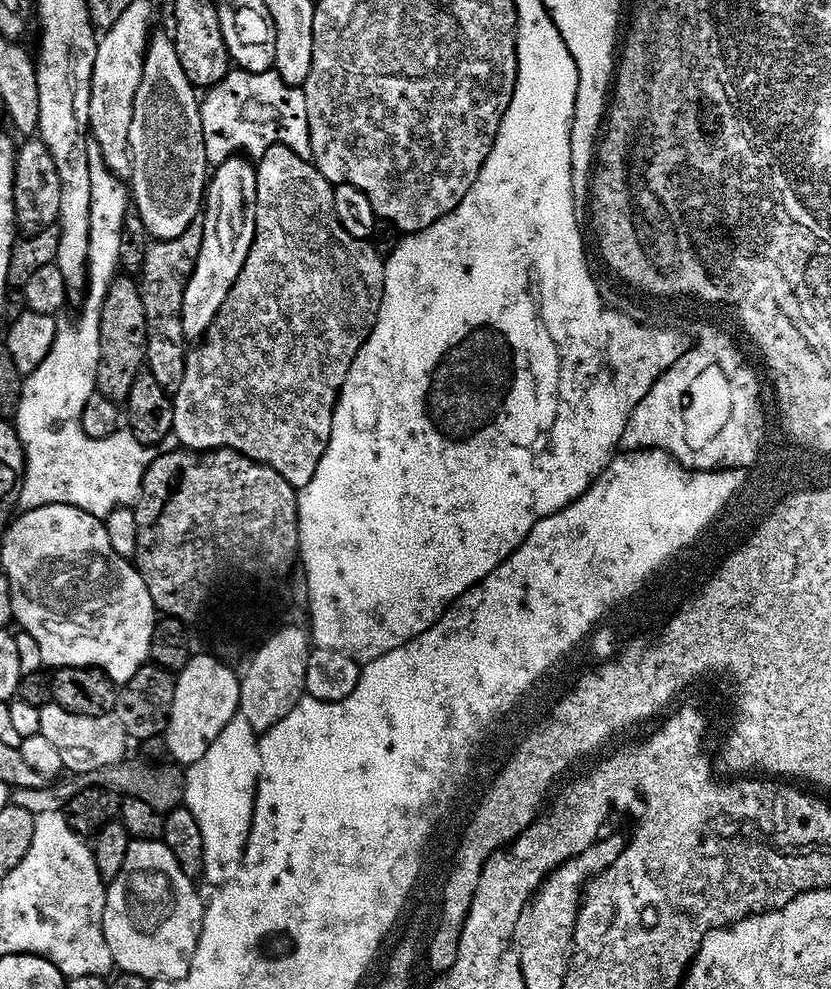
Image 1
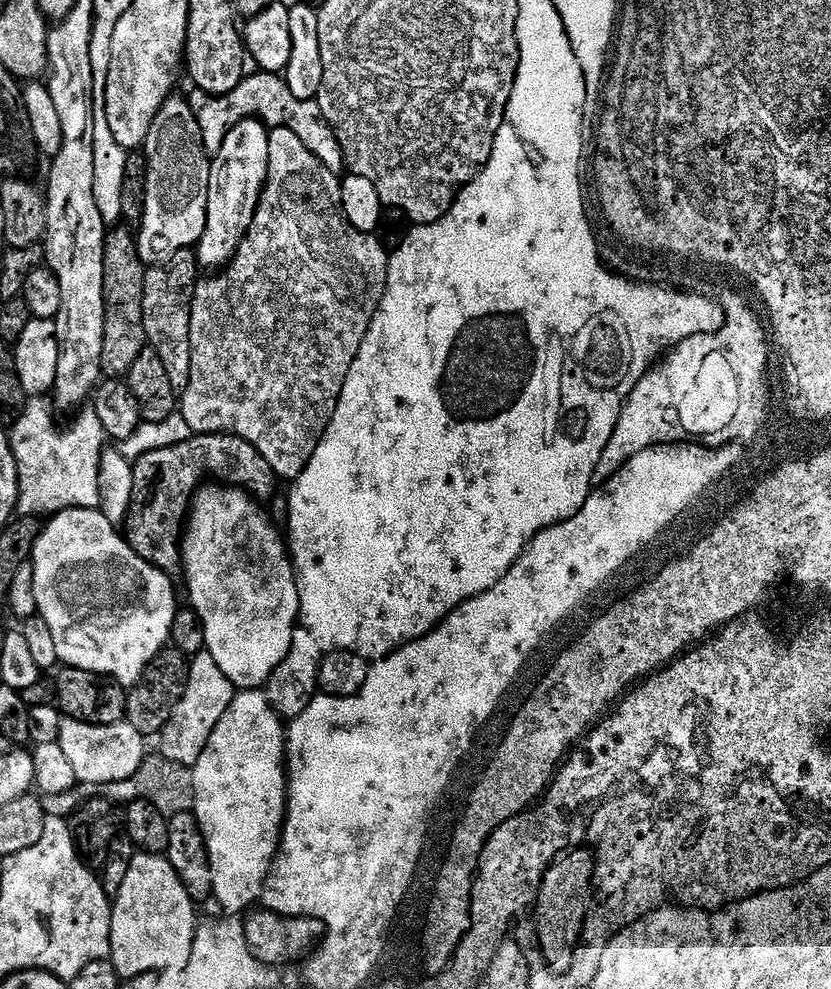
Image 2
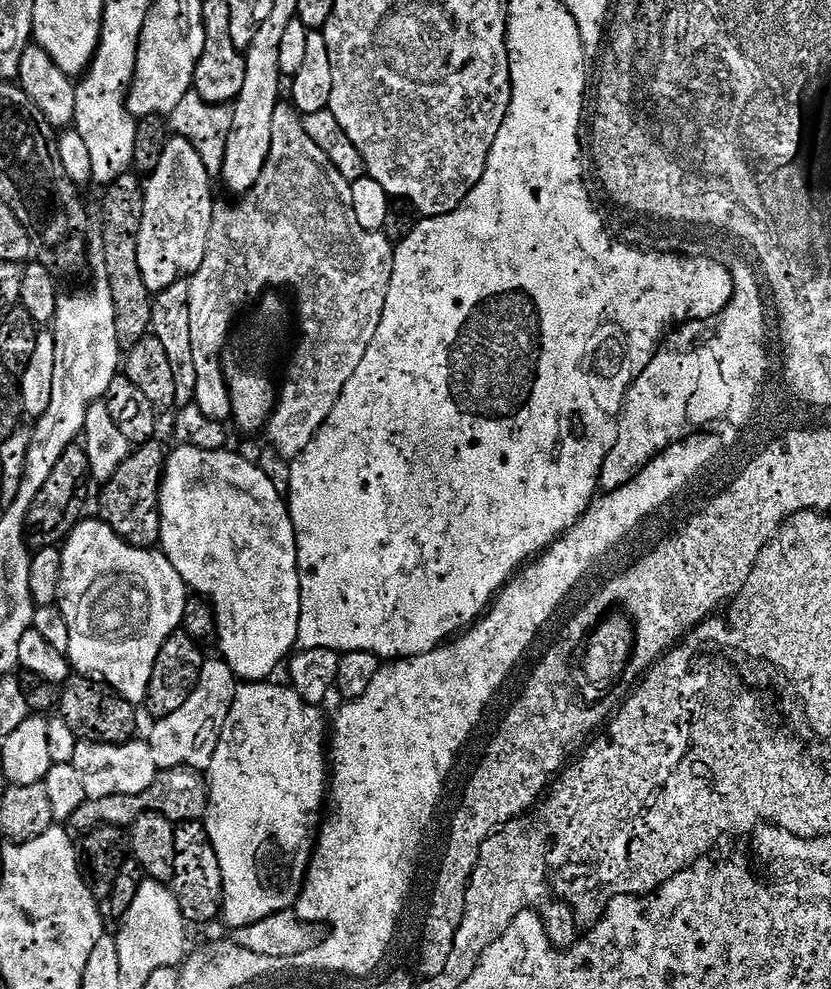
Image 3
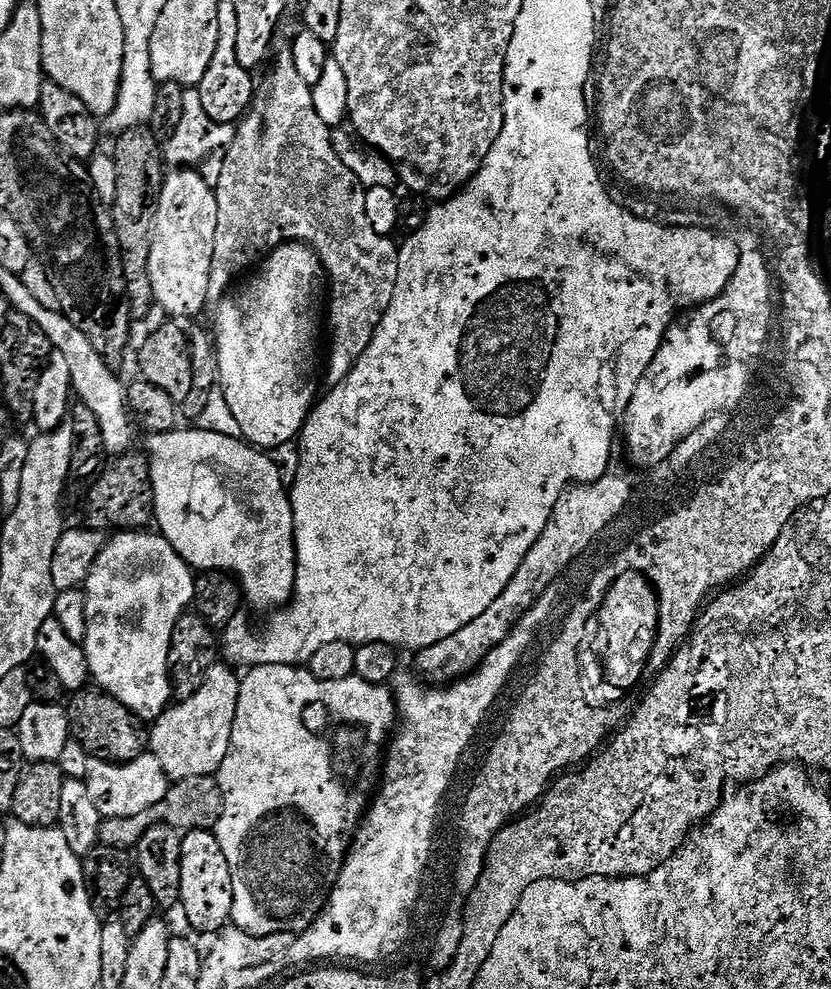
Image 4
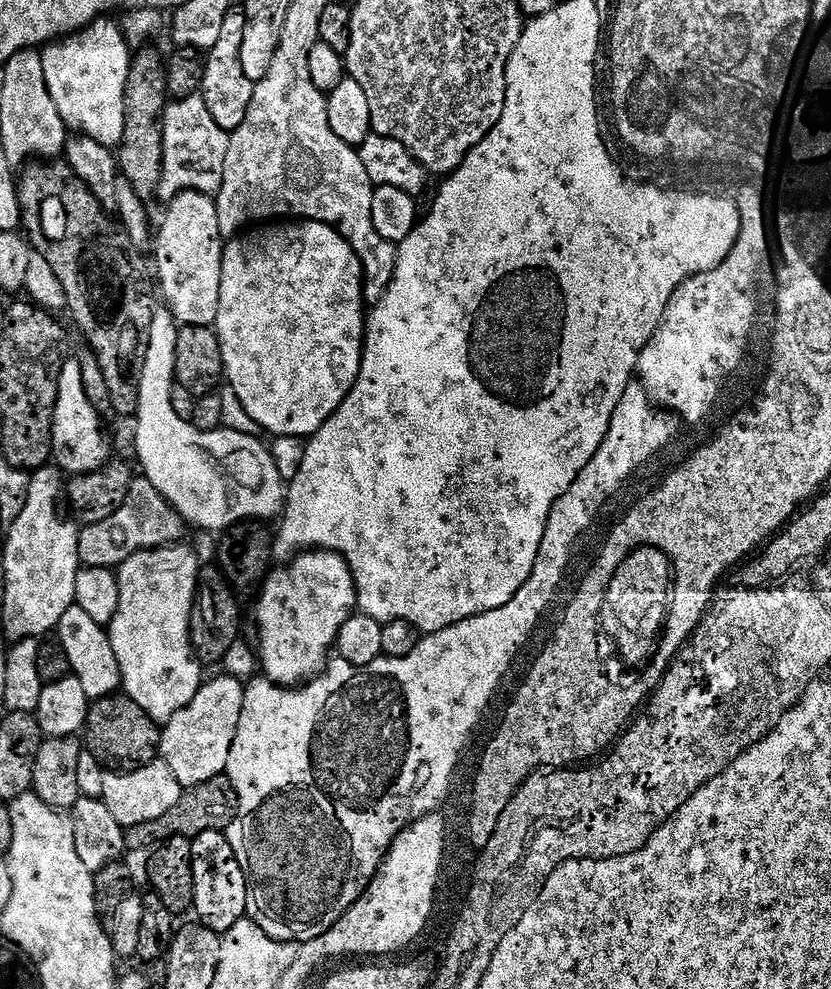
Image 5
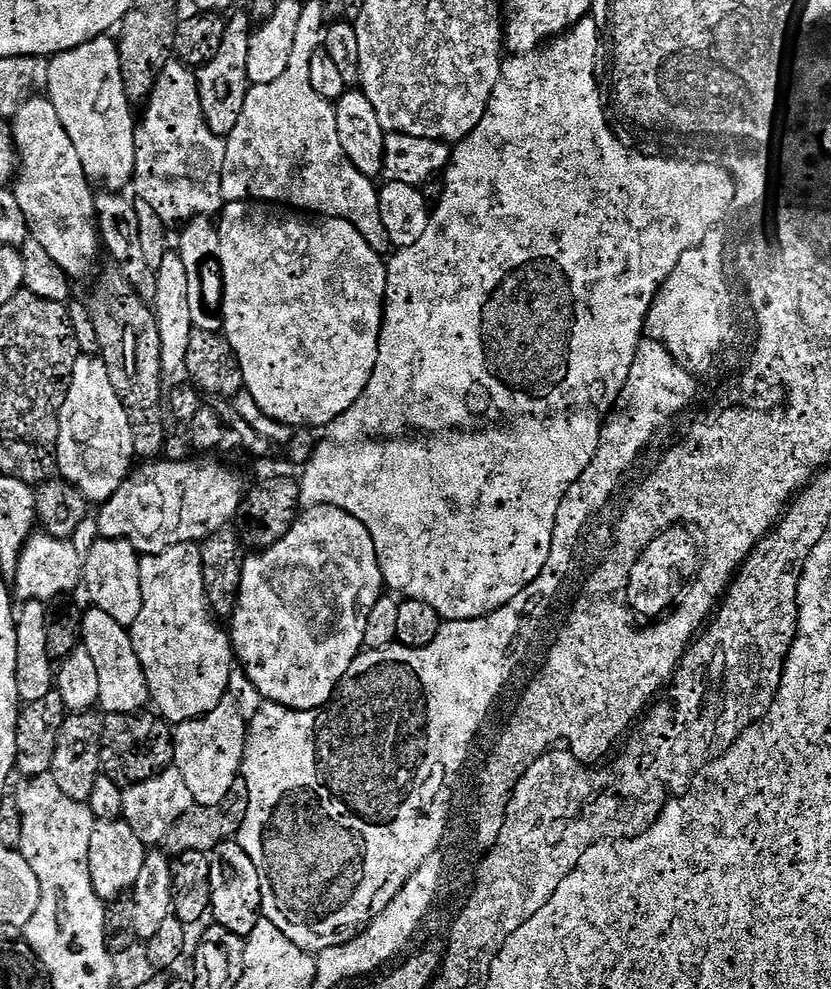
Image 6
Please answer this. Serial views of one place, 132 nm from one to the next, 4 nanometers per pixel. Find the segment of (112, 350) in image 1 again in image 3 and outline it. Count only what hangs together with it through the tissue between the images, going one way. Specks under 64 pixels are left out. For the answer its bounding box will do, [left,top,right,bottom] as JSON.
[98,171,153,346]

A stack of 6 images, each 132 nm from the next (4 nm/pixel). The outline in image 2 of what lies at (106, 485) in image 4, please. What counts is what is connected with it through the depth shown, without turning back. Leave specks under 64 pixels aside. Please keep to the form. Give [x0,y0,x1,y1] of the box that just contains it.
[126,434,278,572]

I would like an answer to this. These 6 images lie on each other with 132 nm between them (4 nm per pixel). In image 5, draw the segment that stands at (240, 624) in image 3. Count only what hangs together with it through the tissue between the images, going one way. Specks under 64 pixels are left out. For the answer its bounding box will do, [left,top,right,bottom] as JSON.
[134,306,286,534]

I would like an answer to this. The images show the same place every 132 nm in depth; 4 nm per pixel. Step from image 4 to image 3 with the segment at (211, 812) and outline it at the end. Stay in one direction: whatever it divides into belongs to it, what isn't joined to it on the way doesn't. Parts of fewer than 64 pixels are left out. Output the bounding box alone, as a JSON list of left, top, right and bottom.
[70,768,208,829]

